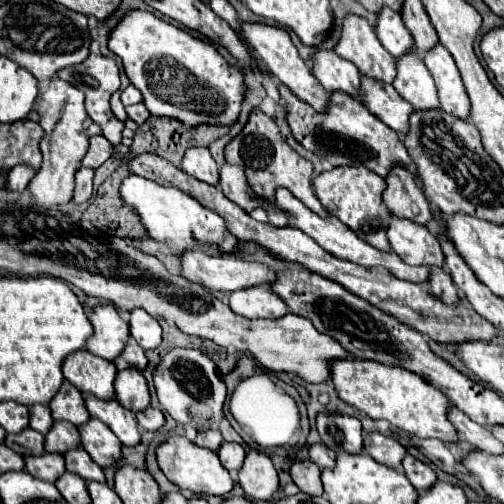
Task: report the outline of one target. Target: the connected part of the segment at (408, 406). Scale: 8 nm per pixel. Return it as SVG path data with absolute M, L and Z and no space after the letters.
M342 359L332 363L332 381L338 397L366 413L370 419L386 419L400 431L406 431L418 439L440 439L444 443L458 443L460 435L448 419L450 399L436 387L422 381L422 377L382 363L366 359Z

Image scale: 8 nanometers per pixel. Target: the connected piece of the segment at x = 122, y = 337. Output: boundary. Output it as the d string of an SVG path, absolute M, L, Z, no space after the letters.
M98 305L90 309L86 317L94 327L92 337L86 341L86 349L98 357L114 361L114 357L122 353L126 339L130 339L126 321L112 305Z

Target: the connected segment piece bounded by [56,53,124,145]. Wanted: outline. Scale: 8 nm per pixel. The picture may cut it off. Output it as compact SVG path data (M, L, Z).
M90 53L90 57L78 65L70 65L62 71L56 73L60 79L64 79L66 83L74 85L76 89L80 89L84 95L86 95L86 111L88 111L88 117L102 127L102 135L112 143L112 145L120 145L122 141L122 129L124 129L124 123L118 121L112 111L110 111L110 97L114 91L118 91L120 87L120 71L118 71L118 65L114 59L110 57L104 57L104 55L94 55Z

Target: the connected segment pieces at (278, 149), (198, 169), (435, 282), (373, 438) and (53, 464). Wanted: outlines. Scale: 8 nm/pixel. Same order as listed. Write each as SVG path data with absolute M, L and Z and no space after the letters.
M252 111L244 131L234 137L228 145L226 145L226 151L224 151L224 157L226 157L226 163L232 163L232 165L240 165L244 171L246 171L246 177L248 177L248 183L250 187L256 191L258 197L266 199L266 201L274 201L274 195L276 195L276 189L278 187L284 187L288 189L296 199L300 199L310 211L318 213L320 217L328 217L328 211L320 205L318 197L314 195L312 191L312 173L314 173L314 167L308 159L300 157L280 135L280 129L278 125L268 117L264 115L262 111Z
M188 149L186 157L182 159L182 171L196 177L198 181L218 187L220 181L218 163L212 159L208 149Z
M432 269L430 271L428 287L432 289L432 293L436 297L442 297L442 301L450 301L450 305L454 305L454 301L460 301L460 295L452 283L452 277L444 269Z
M366 433L364 435L364 451L378 463L386 467L400 469L402 457L408 453L396 439L384 437L382 433Z
M42 453L42 455L26 455L24 457L24 469L48 483L54 483L58 475L62 475L64 469L64 457L60 453Z

